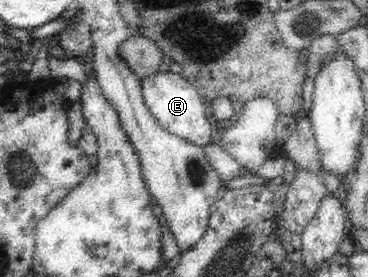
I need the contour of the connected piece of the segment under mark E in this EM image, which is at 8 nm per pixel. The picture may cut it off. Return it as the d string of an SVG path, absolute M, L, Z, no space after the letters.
M160 70L142 78L141 87L143 100L149 107L157 124L165 128L171 135L187 140L197 146L207 146L211 143L212 126L209 122L207 107L203 96L185 77L171 71Z

